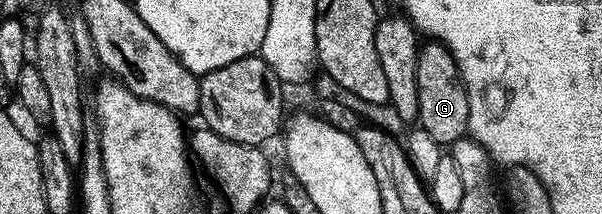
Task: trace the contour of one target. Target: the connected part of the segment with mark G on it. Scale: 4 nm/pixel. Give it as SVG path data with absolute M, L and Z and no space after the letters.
M426 42L419 47L416 86L417 123L420 128L427 131L441 146L452 146L457 140L463 139L468 132L468 94L456 58L452 58L452 54L445 46L437 42Z

